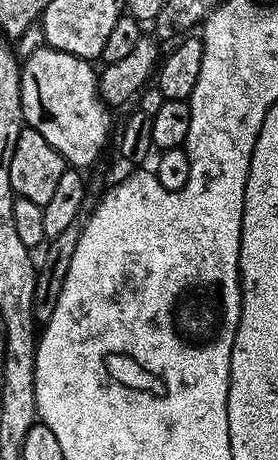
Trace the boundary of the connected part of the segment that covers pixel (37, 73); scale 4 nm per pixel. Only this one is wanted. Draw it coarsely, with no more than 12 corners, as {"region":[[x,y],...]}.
{"region":[[21,63],[21,117],[73,169],[109,139],[94,64]]}

